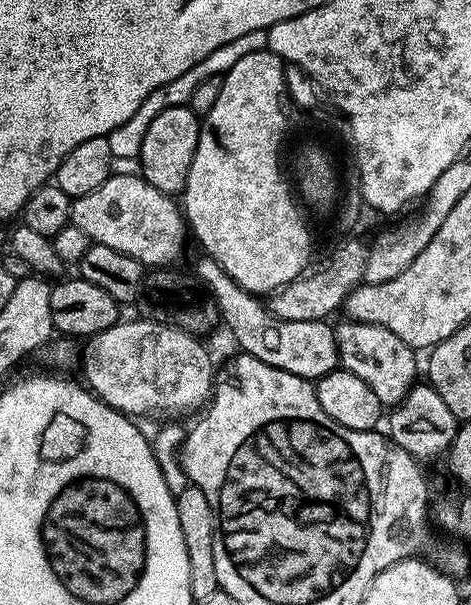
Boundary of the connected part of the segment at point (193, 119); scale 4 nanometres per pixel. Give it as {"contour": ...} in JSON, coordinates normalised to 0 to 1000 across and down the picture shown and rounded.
{"contour":[[[382,172],[346,182],[346,188],[338,188],[329,202],[321,202],[321,208],[312,208],[312,221],[304,221],[295,284],[314,304],[329,307],[329,314],[361,321],[391,319],[418,236],[427,226],[429,203],[429,193],[420,192],[408,179]]]}

